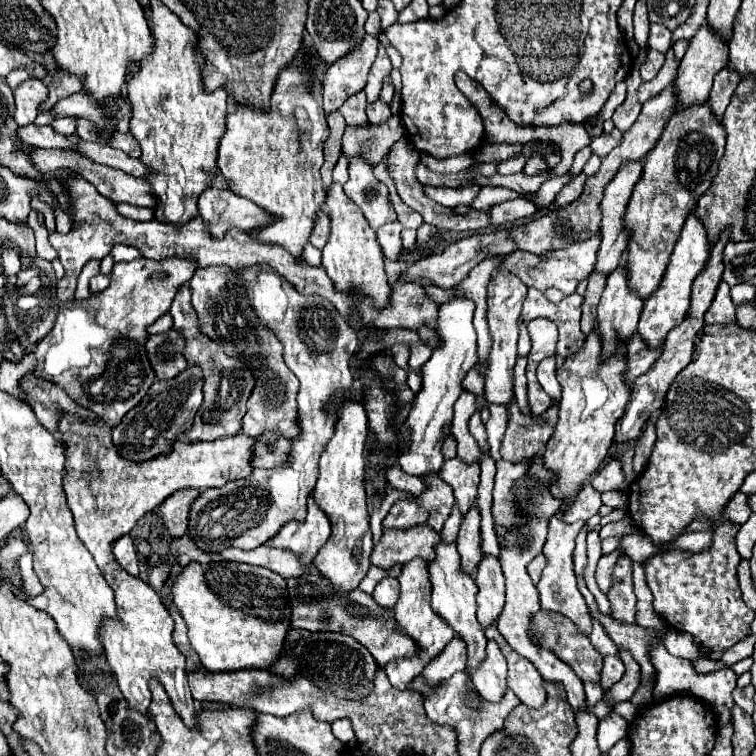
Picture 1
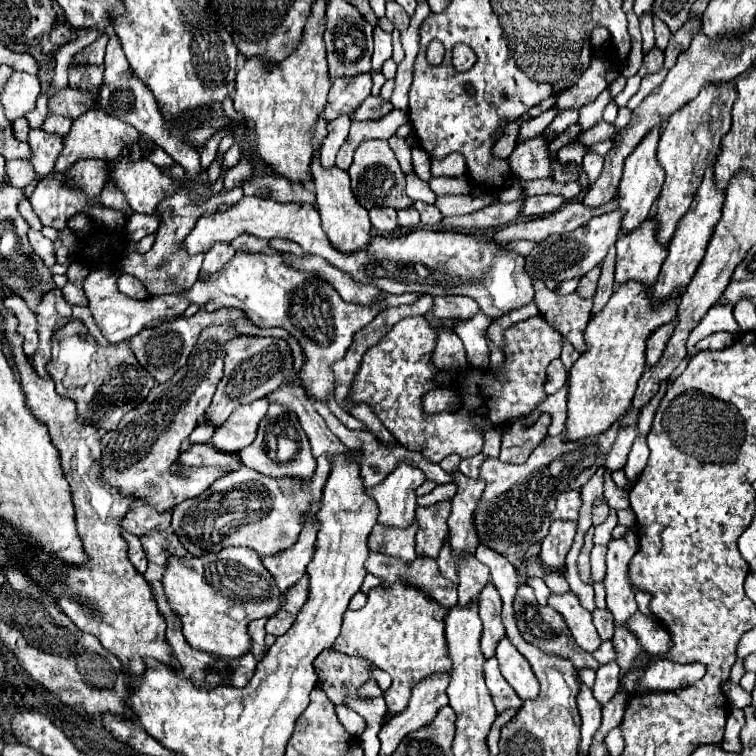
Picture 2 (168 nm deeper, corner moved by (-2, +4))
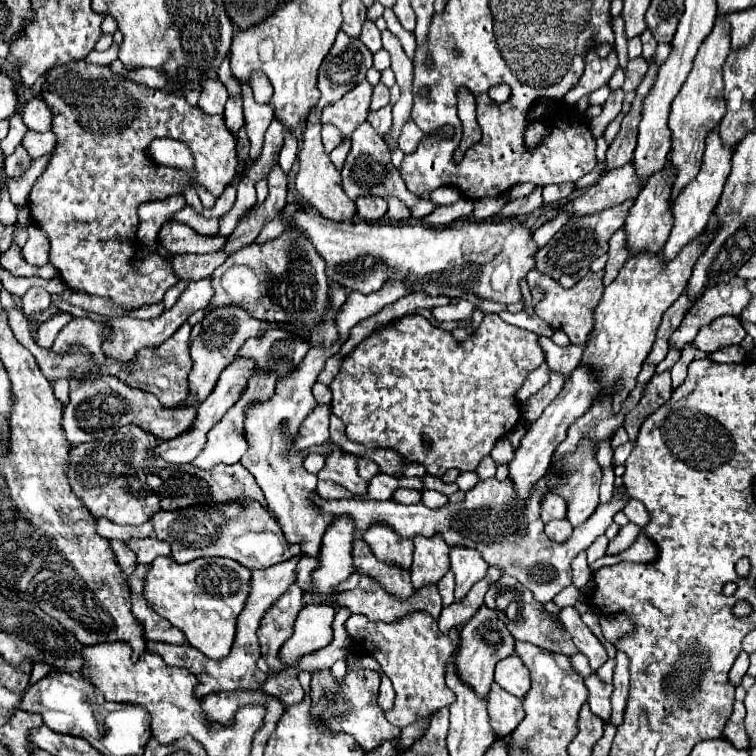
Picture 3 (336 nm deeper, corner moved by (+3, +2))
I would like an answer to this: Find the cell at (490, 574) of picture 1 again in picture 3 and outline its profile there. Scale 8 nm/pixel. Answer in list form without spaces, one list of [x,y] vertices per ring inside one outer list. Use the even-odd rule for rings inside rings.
[[[482,606],[482,610],[478,610],[478,614],[470,622],[464,624],[460,636],[462,636],[462,642],[460,642],[460,650],[456,654],[456,670],[458,670],[458,676],[480,698],[486,700],[488,698],[488,692],[490,692],[490,686],[494,682],[494,666],[502,658],[508,658],[510,654],[514,654],[516,640],[508,632],[506,624],[494,614],[494,610],[490,610],[486,606]]]

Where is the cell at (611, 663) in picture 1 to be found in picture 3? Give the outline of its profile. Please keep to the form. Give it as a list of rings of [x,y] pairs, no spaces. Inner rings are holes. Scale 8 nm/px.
[[[590,674],[586,678],[586,686],[590,690],[590,698],[588,698],[588,704],[592,708],[592,712],[596,716],[600,716],[604,722],[610,720],[610,698],[612,698],[612,684],[606,684],[598,678],[598,674]]]

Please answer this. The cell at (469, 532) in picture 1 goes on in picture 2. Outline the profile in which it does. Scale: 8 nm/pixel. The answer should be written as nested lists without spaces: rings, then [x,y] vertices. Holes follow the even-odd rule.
[[[475,554],[471,556],[457,556],[457,576],[459,576],[459,604],[465,606],[467,602],[475,600],[483,586],[491,580],[487,566],[475,560]]]

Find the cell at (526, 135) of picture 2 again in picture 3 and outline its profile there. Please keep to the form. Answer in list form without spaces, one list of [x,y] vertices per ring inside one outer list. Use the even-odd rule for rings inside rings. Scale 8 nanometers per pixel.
[[[588,50],[586,70],[584,70],[578,86],[564,96],[563,104],[567,108],[572,108],[582,96],[586,96],[586,94],[598,90],[600,86],[608,84],[608,80],[612,78],[616,66],[618,66],[618,60],[616,60],[614,54],[608,56],[608,58],[598,58],[596,50]]]

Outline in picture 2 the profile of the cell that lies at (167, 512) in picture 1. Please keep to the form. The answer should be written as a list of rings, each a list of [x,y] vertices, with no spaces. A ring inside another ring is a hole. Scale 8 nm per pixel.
[[[133,504],[133,508],[127,512],[127,516],[121,522],[121,528],[135,536],[143,536],[151,530],[167,530],[171,526],[171,508],[165,512],[159,512],[153,504]]]

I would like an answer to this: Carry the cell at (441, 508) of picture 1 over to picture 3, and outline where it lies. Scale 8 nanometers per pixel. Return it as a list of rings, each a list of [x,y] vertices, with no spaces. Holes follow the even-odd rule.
[[[434,536],[434,538],[414,538],[414,564],[412,564],[412,586],[416,590],[424,588],[424,586],[436,586],[438,580],[450,570],[450,550],[446,546],[446,542],[442,540],[442,536]]]

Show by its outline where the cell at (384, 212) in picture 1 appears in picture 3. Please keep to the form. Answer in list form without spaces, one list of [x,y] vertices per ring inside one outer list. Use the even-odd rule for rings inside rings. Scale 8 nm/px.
[[[362,122],[358,126],[358,130],[354,130],[354,134],[352,134],[352,150],[342,168],[342,186],[344,186],[344,192],[352,200],[356,200],[358,196],[382,196],[382,198],[398,196],[412,210],[414,218],[422,218],[434,210],[432,202],[420,200],[406,188],[400,172],[390,162],[390,150],[388,150],[384,138],[368,122]]]

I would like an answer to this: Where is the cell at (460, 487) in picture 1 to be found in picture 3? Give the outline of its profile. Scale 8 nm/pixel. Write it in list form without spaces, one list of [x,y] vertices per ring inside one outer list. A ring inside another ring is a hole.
[[[454,546],[454,550],[450,548],[450,560],[452,560],[454,578],[456,578],[454,602],[460,602],[460,598],[466,598],[470,588],[486,576],[488,564],[478,552],[470,548],[460,548],[460,546]]]

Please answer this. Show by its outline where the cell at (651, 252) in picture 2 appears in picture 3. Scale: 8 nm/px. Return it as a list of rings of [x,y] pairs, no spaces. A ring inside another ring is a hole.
[[[666,166],[664,170],[652,174],[646,180],[646,184],[644,184],[642,192],[638,194],[634,206],[630,208],[624,228],[626,228],[626,234],[628,234],[628,248],[630,248],[632,256],[642,252],[642,250],[660,252],[662,246],[666,244],[670,230],[672,230],[672,224],[674,224],[674,216],[672,216],[672,208],[670,208],[672,184],[674,184],[674,172],[672,172],[670,166]]]

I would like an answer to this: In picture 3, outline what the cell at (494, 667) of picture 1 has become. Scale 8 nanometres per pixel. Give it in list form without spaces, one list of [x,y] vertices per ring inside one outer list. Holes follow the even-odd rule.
[[[492,684],[490,696],[488,696],[488,716],[490,716],[490,726],[494,734],[498,738],[506,738],[516,730],[516,726],[524,718],[522,700],[502,690],[498,684]]]

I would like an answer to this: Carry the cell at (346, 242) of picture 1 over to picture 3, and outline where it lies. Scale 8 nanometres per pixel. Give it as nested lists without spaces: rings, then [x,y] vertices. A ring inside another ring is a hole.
[[[310,110],[308,118],[306,118],[306,130],[302,134],[302,148],[298,152],[298,162],[300,162],[300,170],[296,174],[296,190],[300,192],[300,196],[318,210],[318,214],[322,214],[324,218],[342,222],[342,220],[352,220],[356,214],[356,204],[346,196],[346,192],[342,190],[342,180],[340,180],[340,172],[334,168],[332,160],[328,158],[328,154],[324,152],[322,146],[322,138],[320,138],[320,118],[316,114],[316,110]]]

